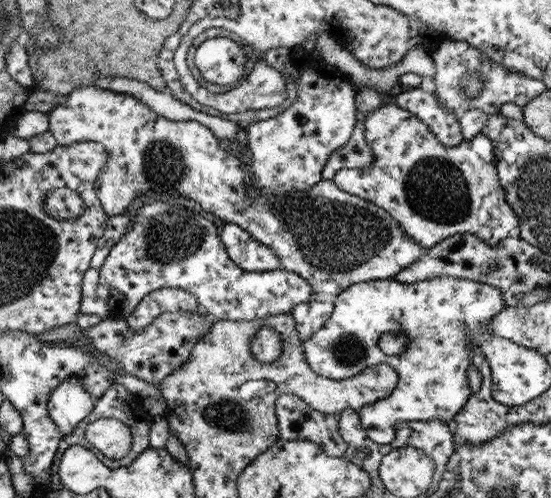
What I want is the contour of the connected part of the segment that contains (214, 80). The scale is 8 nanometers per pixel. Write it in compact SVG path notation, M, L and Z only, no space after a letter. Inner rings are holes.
M227 37L203 39L194 54L194 64L211 84L228 84L240 78L246 64L246 53Z

